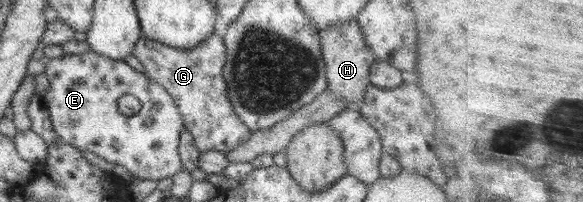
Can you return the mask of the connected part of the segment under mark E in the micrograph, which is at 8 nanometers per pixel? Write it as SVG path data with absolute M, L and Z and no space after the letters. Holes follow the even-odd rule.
M91 49L79 54L64 53L60 57L49 59L44 72L49 80L49 89L45 95L40 96L40 101L49 112L53 130L63 142L79 150L87 149L117 167L121 165L133 177L139 177L139 180L159 181L166 177L171 178L184 169L178 152L181 141L179 135L184 127L183 118L174 99L160 83L135 70L123 60L99 55ZM122 95L134 95L139 99L143 106L139 113L131 116L119 113L118 101Z

